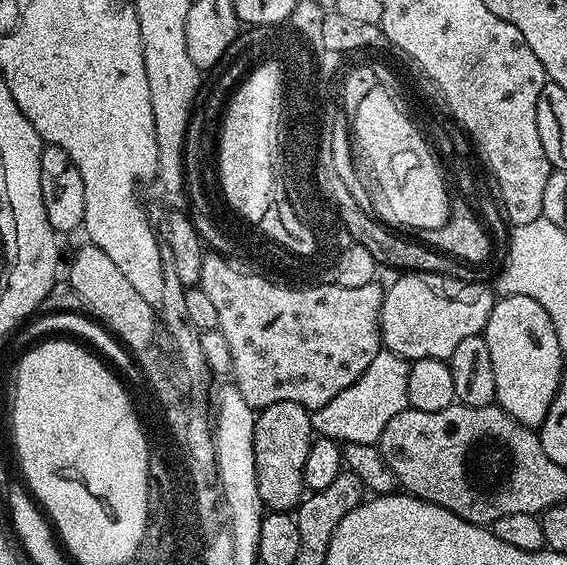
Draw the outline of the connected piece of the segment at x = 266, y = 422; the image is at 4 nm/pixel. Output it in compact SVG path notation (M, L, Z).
M291 400L271 404L256 415L254 424L255 475L259 496L269 512L289 512L306 493L305 465L313 447L315 418L304 406Z

